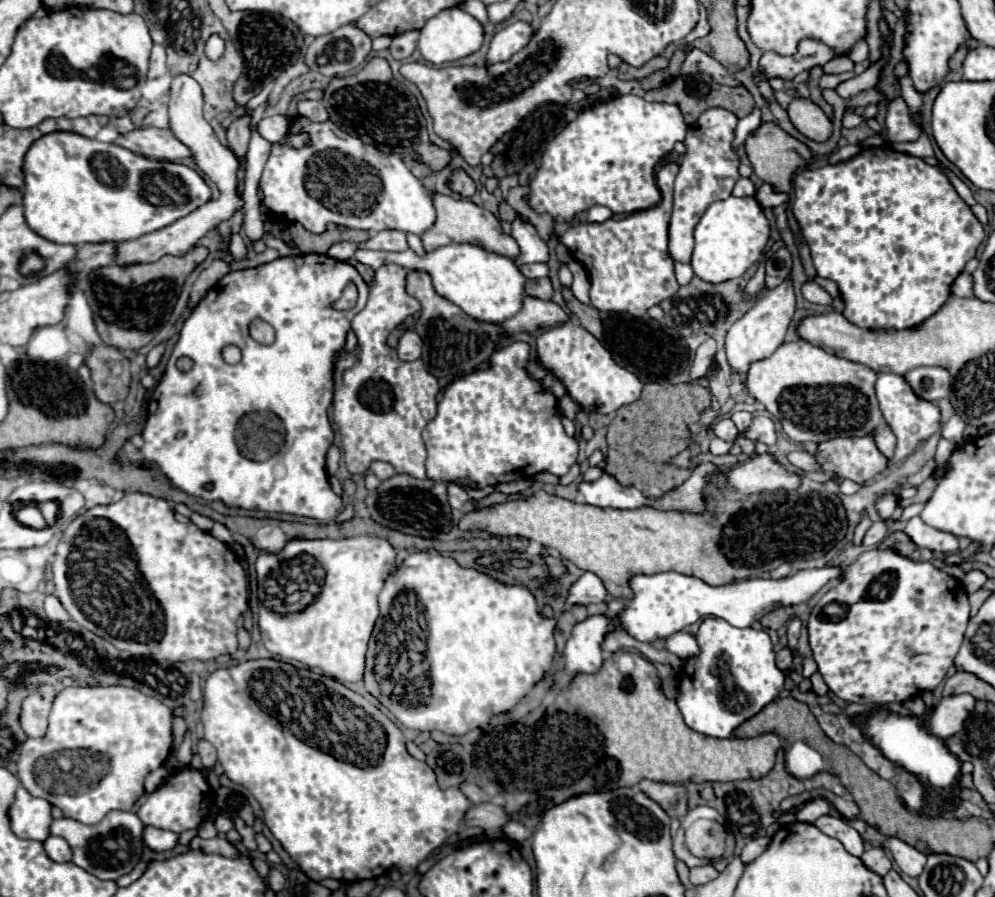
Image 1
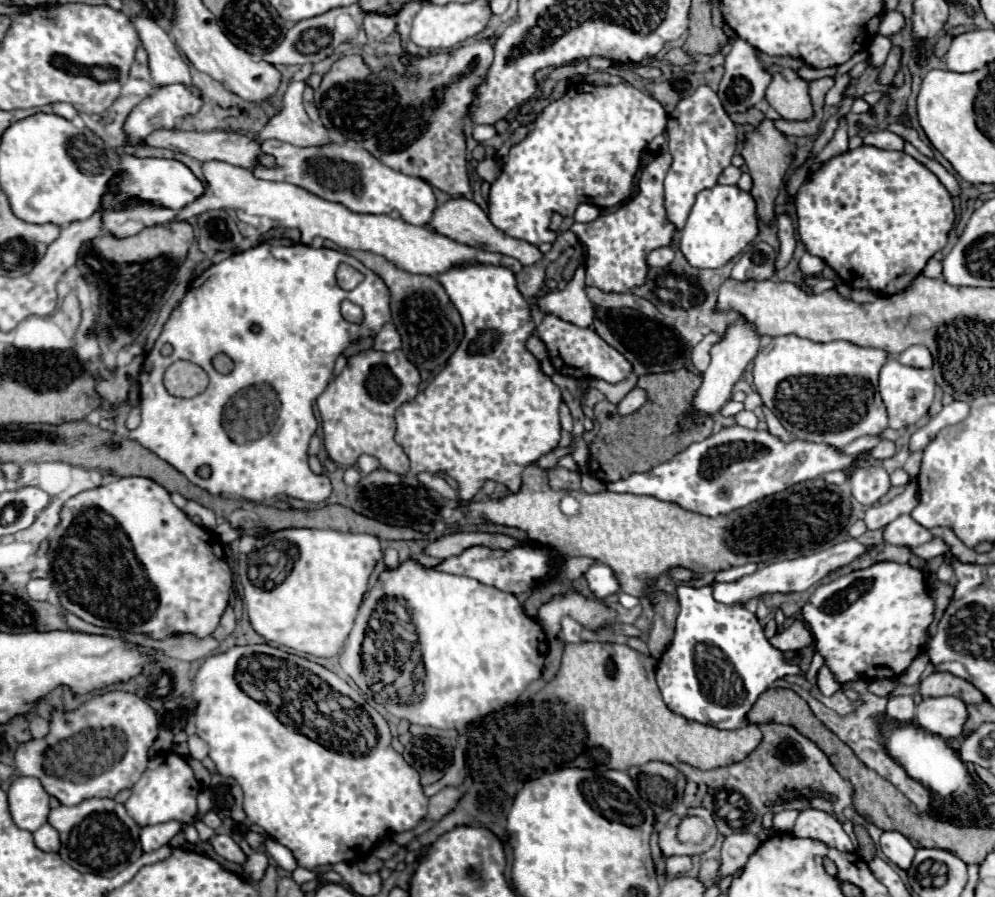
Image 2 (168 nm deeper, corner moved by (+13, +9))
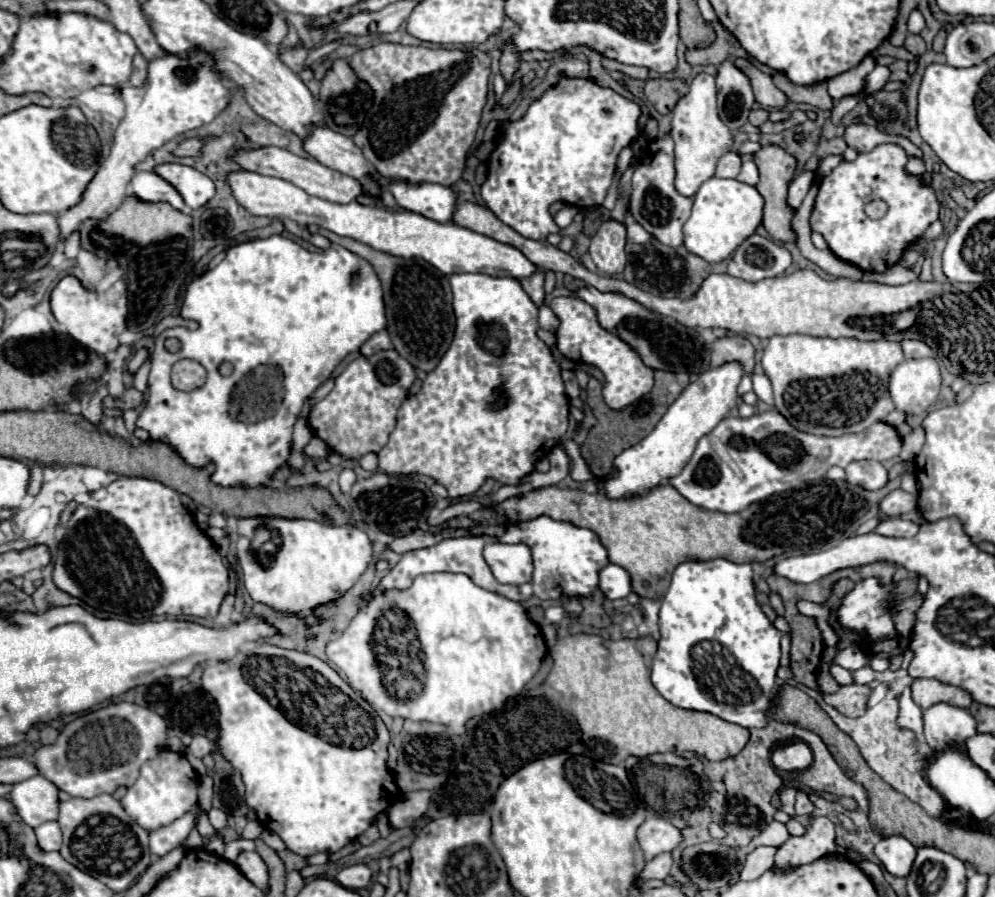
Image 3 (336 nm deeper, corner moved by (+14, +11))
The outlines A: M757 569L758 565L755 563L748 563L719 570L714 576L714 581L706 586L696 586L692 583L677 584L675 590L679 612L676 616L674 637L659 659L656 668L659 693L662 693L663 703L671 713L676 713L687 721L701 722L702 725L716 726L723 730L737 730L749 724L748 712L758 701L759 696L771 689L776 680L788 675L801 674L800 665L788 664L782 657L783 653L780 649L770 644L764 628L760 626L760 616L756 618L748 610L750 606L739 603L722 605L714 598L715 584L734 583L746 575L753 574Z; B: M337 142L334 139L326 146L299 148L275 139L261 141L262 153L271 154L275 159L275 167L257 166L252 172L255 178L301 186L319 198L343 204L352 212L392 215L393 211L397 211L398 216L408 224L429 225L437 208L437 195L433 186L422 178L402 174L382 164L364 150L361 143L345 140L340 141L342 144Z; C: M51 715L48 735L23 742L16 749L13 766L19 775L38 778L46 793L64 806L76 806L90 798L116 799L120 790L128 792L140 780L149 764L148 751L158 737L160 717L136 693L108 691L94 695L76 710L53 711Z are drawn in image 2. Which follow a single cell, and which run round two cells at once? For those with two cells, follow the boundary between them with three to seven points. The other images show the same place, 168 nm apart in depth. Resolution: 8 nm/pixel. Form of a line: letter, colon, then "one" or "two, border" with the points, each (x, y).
A: one
B: one
C: one

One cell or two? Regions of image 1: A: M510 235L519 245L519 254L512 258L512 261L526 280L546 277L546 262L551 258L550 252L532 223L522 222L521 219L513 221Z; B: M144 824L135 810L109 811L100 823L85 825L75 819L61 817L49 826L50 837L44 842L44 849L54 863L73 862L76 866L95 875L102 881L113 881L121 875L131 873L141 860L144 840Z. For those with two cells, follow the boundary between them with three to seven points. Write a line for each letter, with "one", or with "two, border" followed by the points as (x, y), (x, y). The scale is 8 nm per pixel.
A: two, border (545, 263), (533, 262), (523, 264), (518, 268)
B: two, border (50, 836), (60, 836), (68, 844), (71, 849), (72, 861)

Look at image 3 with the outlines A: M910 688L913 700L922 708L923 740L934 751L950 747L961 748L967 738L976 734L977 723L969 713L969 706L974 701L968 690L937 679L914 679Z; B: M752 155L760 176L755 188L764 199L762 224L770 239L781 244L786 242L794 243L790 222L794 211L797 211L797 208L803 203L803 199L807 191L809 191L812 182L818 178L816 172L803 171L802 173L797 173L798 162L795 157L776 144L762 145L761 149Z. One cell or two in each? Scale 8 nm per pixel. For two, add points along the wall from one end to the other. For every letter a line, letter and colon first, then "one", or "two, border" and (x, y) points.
A: two, border (922, 709), (939, 701), (952, 703), (968, 709)
B: two, border (797, 173), (788, 183), (785, 197), (786, 204), (793, 211)

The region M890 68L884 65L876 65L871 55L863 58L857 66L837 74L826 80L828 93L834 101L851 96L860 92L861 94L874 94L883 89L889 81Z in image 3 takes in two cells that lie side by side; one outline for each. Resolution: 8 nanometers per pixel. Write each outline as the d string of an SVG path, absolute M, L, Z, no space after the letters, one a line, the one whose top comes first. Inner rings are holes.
M867 55L866 58L863 58L857 66L837 74L826 80L828 85L828 93L830 98L834 101L845 98L845 96L851 96L860 92L864 86L864 78L873 71L875 68L876 62L871 55Z
M875 65L871 71L864 78L863 89L860 90L861 94L874 94L877 90L883 89L885 84L889 81L890 68L884 65Z

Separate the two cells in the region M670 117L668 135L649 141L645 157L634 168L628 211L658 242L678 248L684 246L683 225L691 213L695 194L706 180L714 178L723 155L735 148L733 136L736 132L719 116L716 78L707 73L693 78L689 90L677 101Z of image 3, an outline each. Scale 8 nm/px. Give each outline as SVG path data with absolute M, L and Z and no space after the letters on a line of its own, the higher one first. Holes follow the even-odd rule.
M707 73L697 74L685 96L673 107L670 117L672 119L668 135L674 142L674 188L681 196L695 197L699 187L709 178L714 178L716 166L723 155L736 146L733 145L736 132L729 129L719 116L716 78Z
M660 135L649 142L645 157L634 168L628 211L658 242L678 248L684 246L683 225L691 213L694 197L681 196L674 188L674 142L671 136Z

